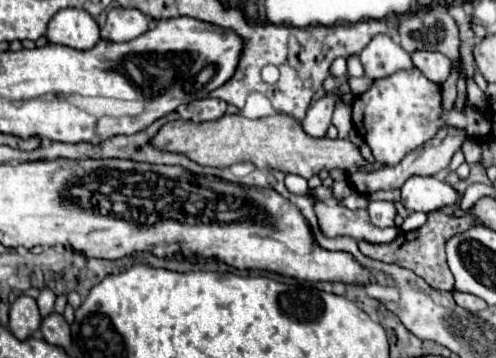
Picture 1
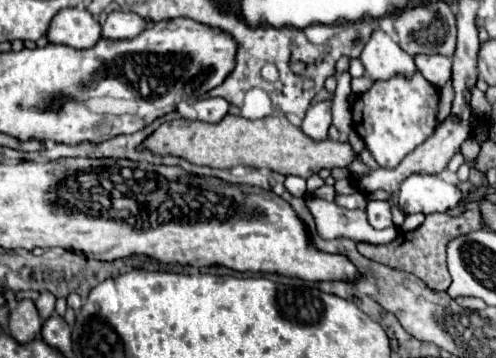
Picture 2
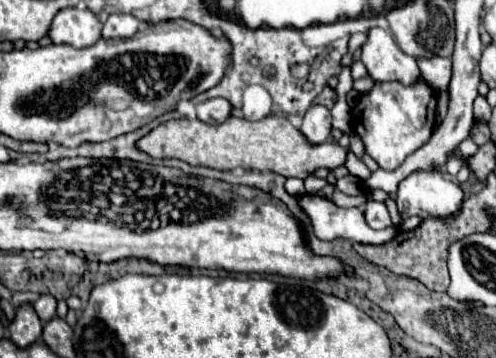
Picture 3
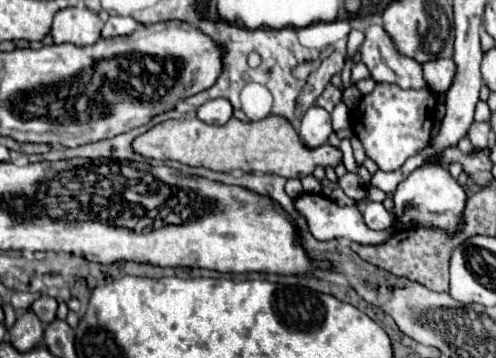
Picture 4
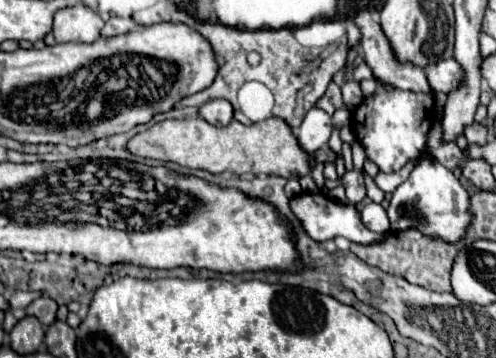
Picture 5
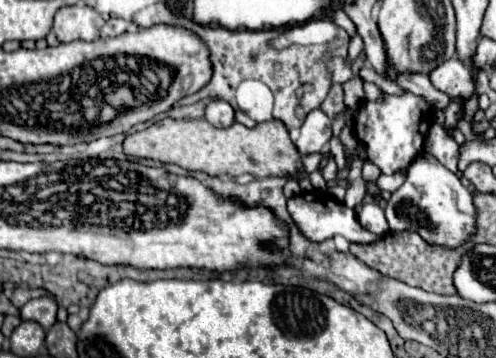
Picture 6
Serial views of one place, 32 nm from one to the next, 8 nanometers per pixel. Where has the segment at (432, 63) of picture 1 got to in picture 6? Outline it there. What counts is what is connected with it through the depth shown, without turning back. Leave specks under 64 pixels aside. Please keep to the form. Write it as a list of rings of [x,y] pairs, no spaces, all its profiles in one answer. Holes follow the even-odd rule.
[[[450,58],[438,68],[434,68],[430,72],[430,80],[438,90],[446,92],[450,98],[458,102],[466,102],[478,94],[478,84],[474,82],[472,72],[466,64],[462,64],[456,58]]]

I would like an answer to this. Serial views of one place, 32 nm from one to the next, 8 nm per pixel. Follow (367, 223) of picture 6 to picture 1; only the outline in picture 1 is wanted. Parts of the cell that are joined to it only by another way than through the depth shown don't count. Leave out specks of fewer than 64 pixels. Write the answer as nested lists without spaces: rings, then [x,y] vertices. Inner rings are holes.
[[[370,202],[368,204],[368,214],[370,214],[370,222],[376,228],[386,228],[386,226],[394,226],[394,202]]]

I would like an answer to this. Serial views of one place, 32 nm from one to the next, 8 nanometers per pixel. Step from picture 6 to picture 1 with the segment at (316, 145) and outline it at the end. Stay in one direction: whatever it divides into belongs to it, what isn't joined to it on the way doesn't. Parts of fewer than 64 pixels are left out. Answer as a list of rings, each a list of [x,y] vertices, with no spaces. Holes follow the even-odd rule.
[[[328,94],[308,108],[306,118],[302,120],[302,128],[306,134],[310,134],[312,138],[324,138],[326,136],[326,130],[332,122],[332,110],[334,110],[336,98],[338,98],[336,94]]]

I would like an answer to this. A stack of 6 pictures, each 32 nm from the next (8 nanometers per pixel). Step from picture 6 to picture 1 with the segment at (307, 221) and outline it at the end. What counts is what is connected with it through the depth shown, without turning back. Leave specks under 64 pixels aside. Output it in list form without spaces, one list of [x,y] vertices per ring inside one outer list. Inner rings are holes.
[[[314,202],[314,212],[318,218],[320,232],[326,238],[336,238],[336,236],[350,236],[354,240],[366,240],[372,244],[386,244],[392,242],[398,234],[400,228],[376,228],[368,220],[366,210],[348,210],[336,202]]]

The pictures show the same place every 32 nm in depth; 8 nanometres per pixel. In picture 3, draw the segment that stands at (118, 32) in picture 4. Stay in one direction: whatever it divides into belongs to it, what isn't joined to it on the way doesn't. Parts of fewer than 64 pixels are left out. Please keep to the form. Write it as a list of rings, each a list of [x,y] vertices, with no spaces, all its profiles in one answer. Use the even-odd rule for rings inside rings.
[[[110,14],[104,24],[102,36],[104,38],[130,38],[138,30],[138,26],[140,26],[140,20],[136,20],[134,16]]]

